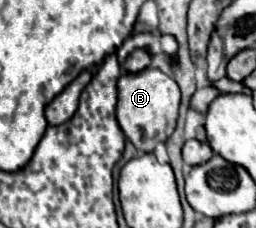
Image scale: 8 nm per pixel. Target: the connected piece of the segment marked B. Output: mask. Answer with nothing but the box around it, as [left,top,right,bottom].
[116,68,180,152]

